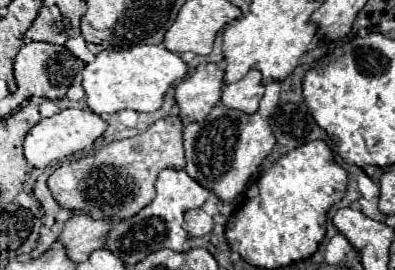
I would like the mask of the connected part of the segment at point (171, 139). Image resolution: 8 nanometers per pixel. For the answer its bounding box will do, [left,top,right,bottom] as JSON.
[48,117,184,221]

